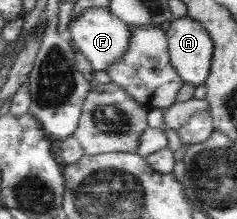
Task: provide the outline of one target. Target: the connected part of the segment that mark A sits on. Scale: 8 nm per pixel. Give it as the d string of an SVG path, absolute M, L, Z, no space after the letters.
M189 16L171 20L166 31L169 60L185 83L195 87L209 76L214 44L201 23Z

